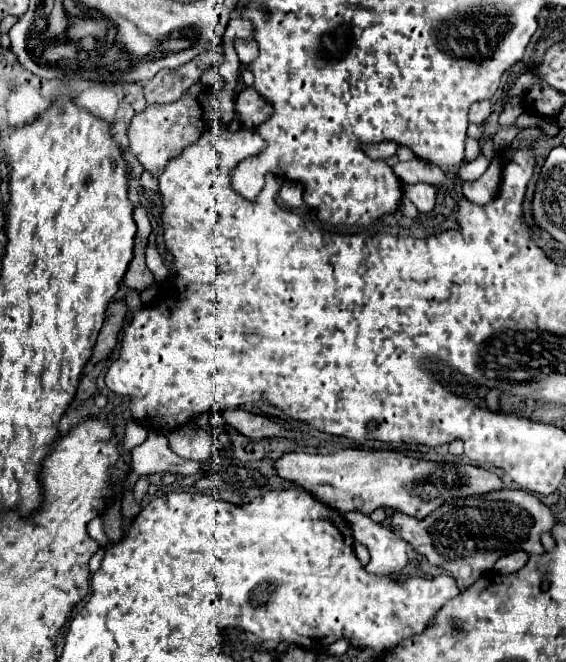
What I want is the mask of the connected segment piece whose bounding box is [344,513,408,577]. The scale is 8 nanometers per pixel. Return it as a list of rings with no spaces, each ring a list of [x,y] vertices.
[[[346,513],[344,517],[352,527],[356,543],[366,545],[370,551],[372,559],[366,565],[368,573],[392,577],[406,567],[408,543],[402,537],[362,513]]]

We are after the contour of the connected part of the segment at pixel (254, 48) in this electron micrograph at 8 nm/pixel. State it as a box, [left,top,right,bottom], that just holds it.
[234,39,258,65]

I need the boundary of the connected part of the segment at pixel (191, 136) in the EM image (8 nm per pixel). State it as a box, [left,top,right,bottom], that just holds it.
[128,89,204,177]

